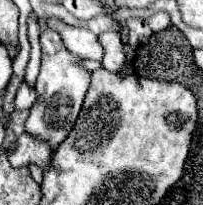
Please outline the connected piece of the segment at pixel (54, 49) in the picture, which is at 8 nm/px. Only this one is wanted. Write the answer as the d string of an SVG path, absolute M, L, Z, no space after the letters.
M49 29L47 33L41 35L41 47L43 47L43 59L41 59L41 71L39 71L39 77L35 83L37 101L31 107L31 115L25 123L25 131L31 133L33 137L45 139L51 145L51 149L55 151L57 145L71 131L71 127L81 111L85 93L91 85L91 71L81 67L81 57L67 53L67 47L63 45L59 33L55 33L53 29Z

